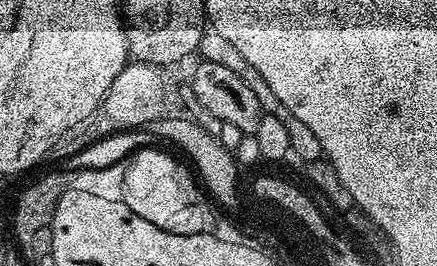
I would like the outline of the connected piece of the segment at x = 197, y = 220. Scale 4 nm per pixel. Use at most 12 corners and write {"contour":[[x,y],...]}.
{"contour":[[152,147],[125,154],[122,205],[166,233],[217,237],[193,172]]}

